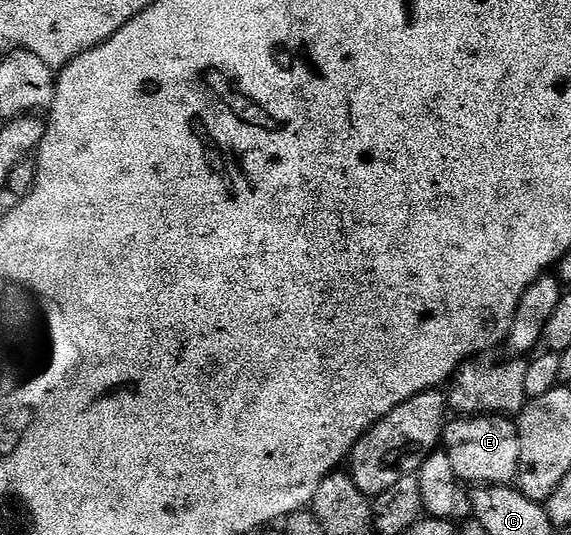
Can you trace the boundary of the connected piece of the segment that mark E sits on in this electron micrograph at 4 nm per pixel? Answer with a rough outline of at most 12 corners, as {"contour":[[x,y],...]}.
{"contour":[[459,415],[441,447],[468,486],[519,476],[519,426]]}

